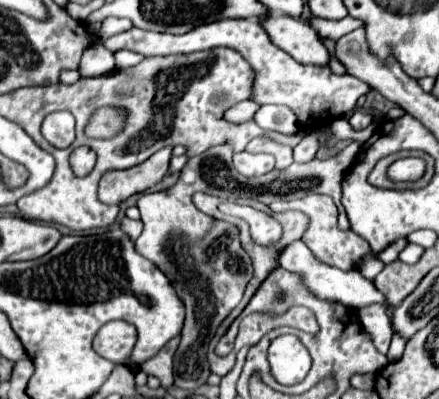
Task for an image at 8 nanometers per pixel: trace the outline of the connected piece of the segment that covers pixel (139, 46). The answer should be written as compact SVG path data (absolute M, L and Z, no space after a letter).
M218 20L206 26L198 26L182 36L176 34L160 34L160 32L148 32L140 28L132 28L128 32L110 36L102 42L110 52L118 50L132 50L142 56L168 56L168 54L190 54L198 50L212 50L212 48L232 48L242 54L242 58L256 70L256 78L252 82L252 102L258 106L262 104L280 104L288 106L302 128L314 128L320 124L328 124L336 118L346 116L348 112L354 112L356 100L362 94L368 94L370 88L366 82L344 74L336 76L328 66L304 66L298 64L292 56L288 56L284 50L280 50L272 40L268 38L268 32L258 20Z

